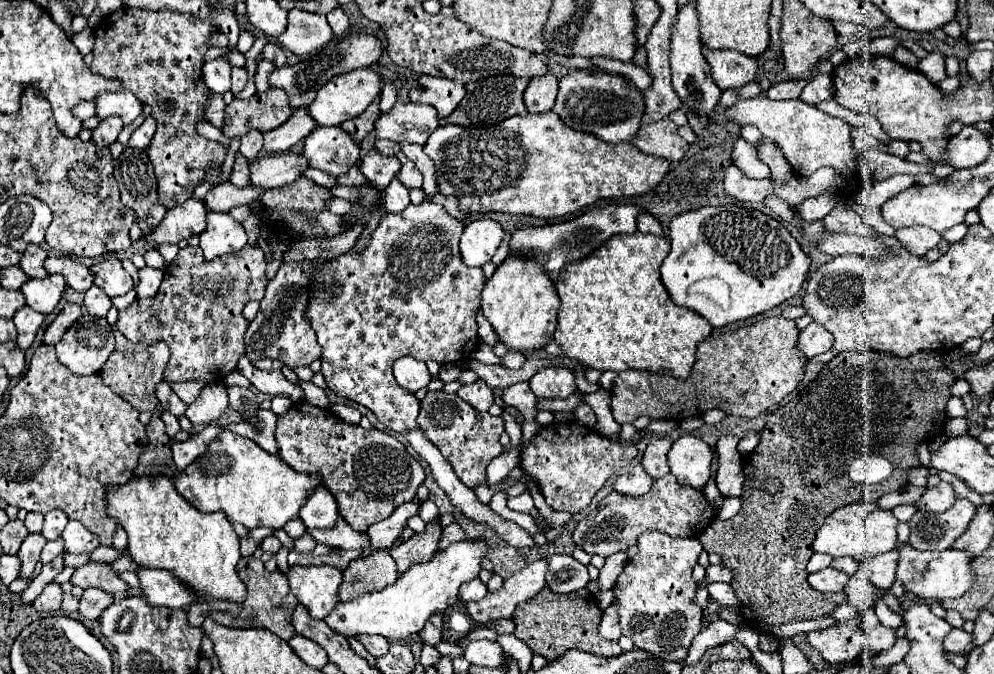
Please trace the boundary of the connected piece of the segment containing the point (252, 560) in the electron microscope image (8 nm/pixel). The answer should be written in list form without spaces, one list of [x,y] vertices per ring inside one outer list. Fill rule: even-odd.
[[[243,557],[237,565],[237,575],[241,577],[241,581],[245,581],[245,589],[247,589],[247,597],[243,603],[229,603],[229,601],[197,601],[193,605],[189,605],[187,619],[189,625],[193,627],[201,627],[201,623],[205,621],[205,617],[213,617],[217,619],[217,615],[223,615],[223,625],[229,627],[265,627],[271,629],[275,635],[279,635],[281,639],[289,639],[295,635],[295,629],[291,625],[291,615],[293,609],[297,607],[297,597],[291,593],[289,589],[289,581],[281,571],[267,571],[263,567],[263,561],[257,557]],[[217,603],[223,603],[223,607],[219,607]]]

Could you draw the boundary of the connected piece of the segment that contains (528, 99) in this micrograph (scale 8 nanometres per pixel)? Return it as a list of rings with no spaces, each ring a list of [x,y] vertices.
[[[547,71],[545,77],[533,77],[529,87],[525,89],[525,107],[529,113],[551,111],[557,97],[557,77]]]

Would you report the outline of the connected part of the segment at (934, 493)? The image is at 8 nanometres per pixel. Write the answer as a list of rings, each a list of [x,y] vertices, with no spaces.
[[[939,483],[935,489],[929,489],[927,493],[923,493],[919,497],[917,509],[943,513],[945,509],[949,509],[953,505],[953,501],[957,501],[957,495],[955,495],[953,487],[949,483]]]

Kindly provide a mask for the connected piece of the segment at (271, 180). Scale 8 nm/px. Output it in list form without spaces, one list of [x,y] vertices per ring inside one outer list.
[[[281,153],[275,157],[251,159],[249,161],[249,185],[257,185],[261,191],[287,185],[301,177],[301,171],[309,167],[303,155]]]

